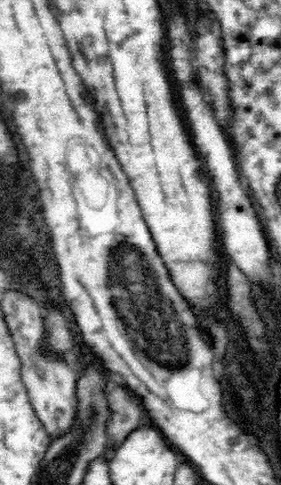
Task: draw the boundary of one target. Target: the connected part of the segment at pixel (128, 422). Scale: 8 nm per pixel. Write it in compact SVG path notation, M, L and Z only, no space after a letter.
M118 382L108 394L108 404L112 408L112 417L108 420L106 430L106 447L116 447L136 426L142 426L142 418L148 418L138 396Z

